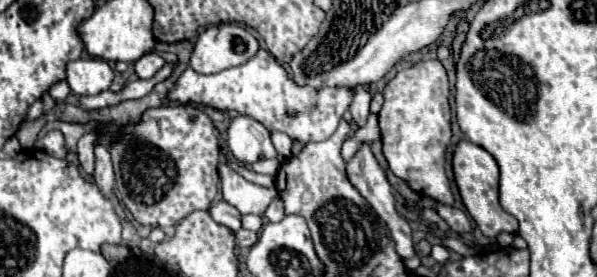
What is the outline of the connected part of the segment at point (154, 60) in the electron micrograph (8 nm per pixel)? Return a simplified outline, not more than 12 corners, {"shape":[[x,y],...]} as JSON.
{"shape":[[148,52],[134,62],[140,80],[150,80],[164,60]]}

